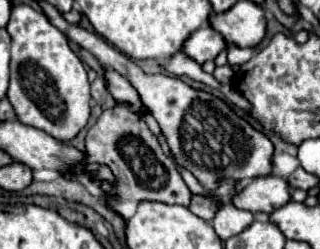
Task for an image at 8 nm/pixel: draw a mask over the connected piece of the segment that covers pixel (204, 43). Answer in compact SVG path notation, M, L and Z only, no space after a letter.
M204 26L188 36L188 40L182 46L182 52L190 60L204 64L206 60L214 60L218 52L224 48L226 48L226 42L220 38L220 34L216 34L216 30L212 30L210 26Z

